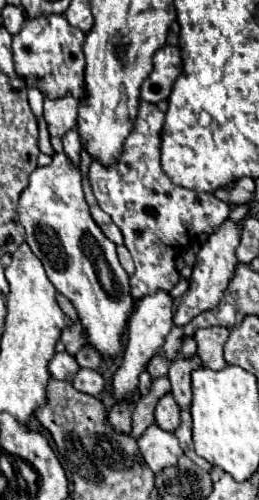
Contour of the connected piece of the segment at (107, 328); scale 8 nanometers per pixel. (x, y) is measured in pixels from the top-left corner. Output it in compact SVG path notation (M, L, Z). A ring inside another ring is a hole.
M55 154L49 166L35 168L27 190L21 194L17 212L27 234L25 242L43 262L53 286L75 306L87 342L105 358L113 358L121 350L123 328L133 308L129 276L117 260L115 244L101 232L89 214L81 186L81 172L73 160L65 154Z

